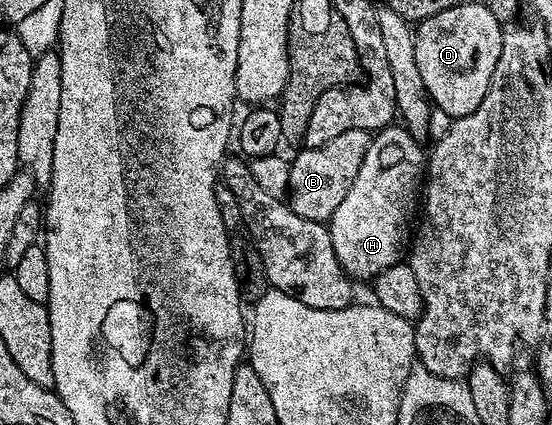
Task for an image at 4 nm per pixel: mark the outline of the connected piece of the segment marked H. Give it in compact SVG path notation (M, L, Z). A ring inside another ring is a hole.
M405 127L381 128L373 135L366 150L366 158L362 158L362 170L358 170L354 186L346 190L346 198L342 198L338 210L334 210L331 220L327 221L330 242L334 242L334 254L338 254L342 270L353 281L371 282L378 274L382 274L382 270L405 259L410 248L410 233L414 228L412 219L418 216L418 201L422 196L422 181L426 176L426 152L420 148L421 145Z

